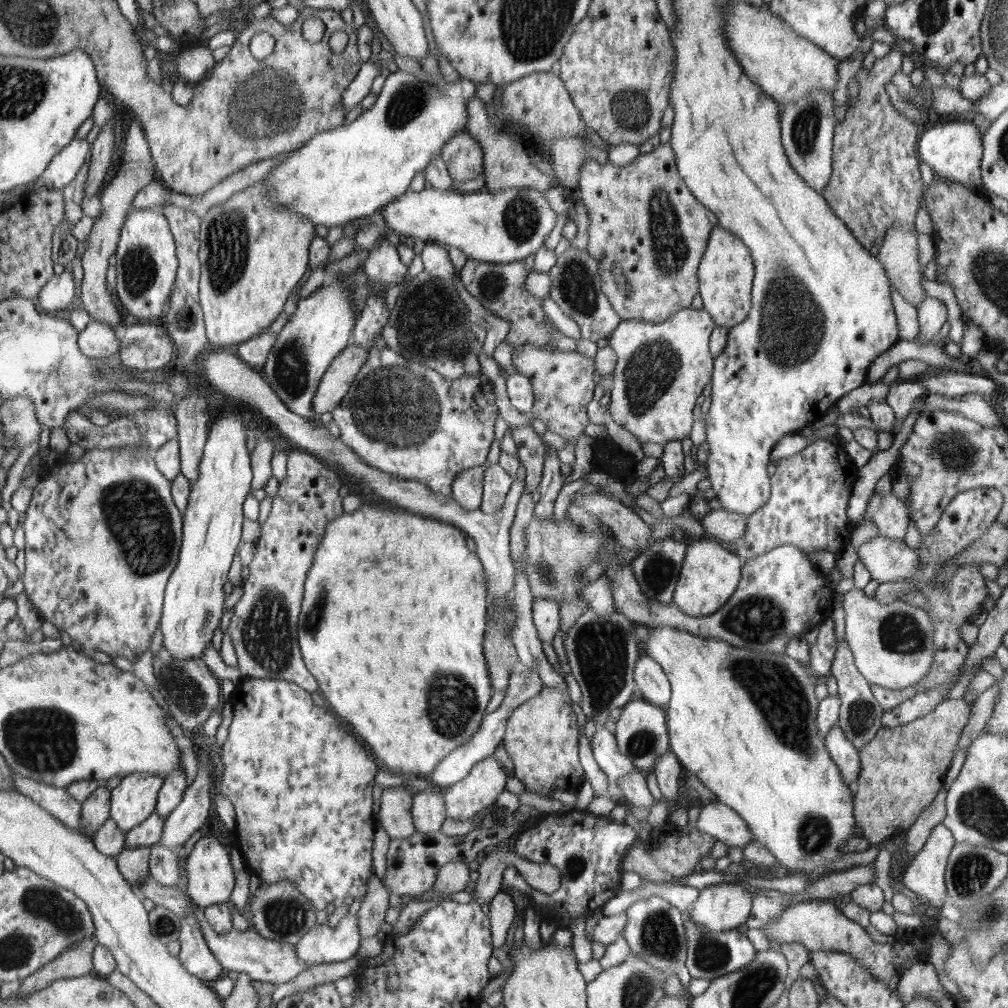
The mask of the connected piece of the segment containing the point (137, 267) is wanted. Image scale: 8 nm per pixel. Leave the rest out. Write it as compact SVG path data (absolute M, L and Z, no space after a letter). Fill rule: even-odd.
M129 210L125 216L125 226L121 228L121 238L117 240L115 252L115 294L121 306L139 320L161 316L165 300L171 296L177 276L175 270L179 268L179 260L175 260L177 246L171 238L163 212L157 210Z

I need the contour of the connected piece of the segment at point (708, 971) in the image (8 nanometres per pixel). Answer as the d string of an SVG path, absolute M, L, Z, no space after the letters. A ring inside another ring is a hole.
M681 912L681 918L683 918L683 924L685 924L685 946L687 946L685 966L687 966L691 978L705 978L705 980L713 982L715 978L737 972L739 968L747 966L753 960L757 950L753 950L747 936L739 934L737 928L727 930L727 932L713 932L713 930L707 930L707 928L697 928L689 920L687 912Z

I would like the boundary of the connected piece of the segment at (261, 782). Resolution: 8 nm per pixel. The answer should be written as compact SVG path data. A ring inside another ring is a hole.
M243 678L241 682L237 682L235 690L229 694L233 700L233 720L229 726L229 736L225 740L225 744L219 748L221 750L221 762L223 762L223 770L221 770L221 780L219 780L219 790L221 794L233 804L235 808L235 816L237 816L237 824L235 824L235 836L239 838L239 846L235 846L243 860L245 866L249 868L251 874L259 876L261 884L277 884L283 880L295 882L299 892L313 902L315 910L325 910L327 904L331 902L343 902L345 904L345 896L347 898L355 898L355 900L363 900L365 892L367 892L367 880L373 876L373 868L371 868L371 846L373 846L373 814L371 814L371 782L373 782L373 774L377 772L377 766L365 756L365 750L361 748L361 744L349 734L347 726L343 720L335 720L335 716L327 714L327 710L321 710L319 706L315 706L307 694L307 690L289 684L285 680L249 680Z

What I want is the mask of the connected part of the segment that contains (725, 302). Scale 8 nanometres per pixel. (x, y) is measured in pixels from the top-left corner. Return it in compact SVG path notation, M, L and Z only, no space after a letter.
M715 226L709 234L705 254L697 268L699 280L699 298L703 302L703 310L711 316L715 326L733 328L747 320L751 310L751 288L755 280L755 264L751 258L751 250L737 240L737 236L729 234L727 230Z

